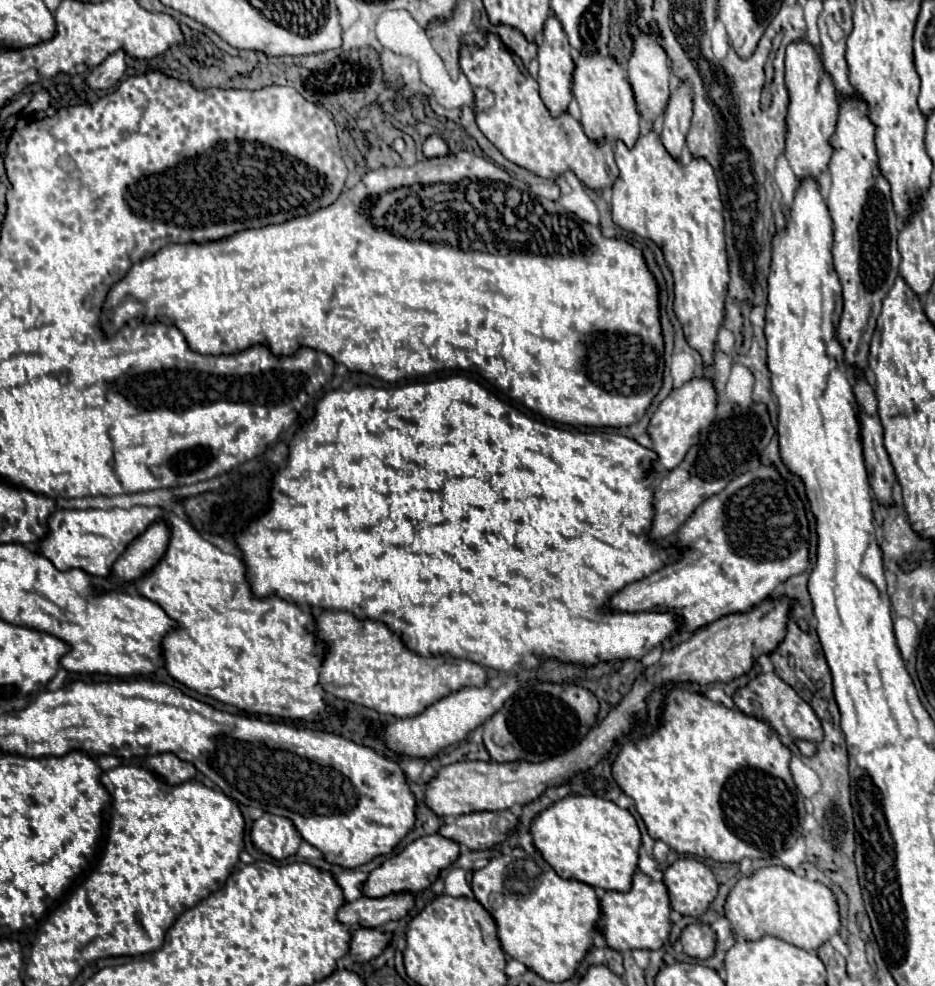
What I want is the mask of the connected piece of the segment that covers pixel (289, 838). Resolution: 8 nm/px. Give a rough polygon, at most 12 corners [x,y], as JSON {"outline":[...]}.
{"outline":[[265,812],[251,842],[271,858],[297,852],[301,836],[291,820]]}

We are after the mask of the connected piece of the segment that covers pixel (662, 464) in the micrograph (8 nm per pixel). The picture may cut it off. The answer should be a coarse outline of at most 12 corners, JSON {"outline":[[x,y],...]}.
{"outline":[[693,378],[655,410],[647,434],[669,472],[715,418],[713,384]]}

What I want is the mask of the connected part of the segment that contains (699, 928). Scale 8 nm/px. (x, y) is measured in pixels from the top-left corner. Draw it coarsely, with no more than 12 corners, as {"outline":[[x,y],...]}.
{"outline":[[709,924],[683,928],[679,942],[691,958],[705,960],[715,950]]}

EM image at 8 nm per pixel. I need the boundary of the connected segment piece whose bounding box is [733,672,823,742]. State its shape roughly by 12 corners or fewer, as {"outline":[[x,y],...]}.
{"outline":[[775,672],[733,694],[779,736],[823,738],[815,712]]}

